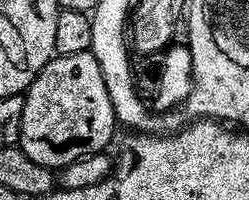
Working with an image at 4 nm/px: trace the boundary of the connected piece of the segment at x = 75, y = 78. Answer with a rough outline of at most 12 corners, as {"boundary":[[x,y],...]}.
{"boundary":[[92,51],[50,58],[19,146],[60,170],[115,129]]}

